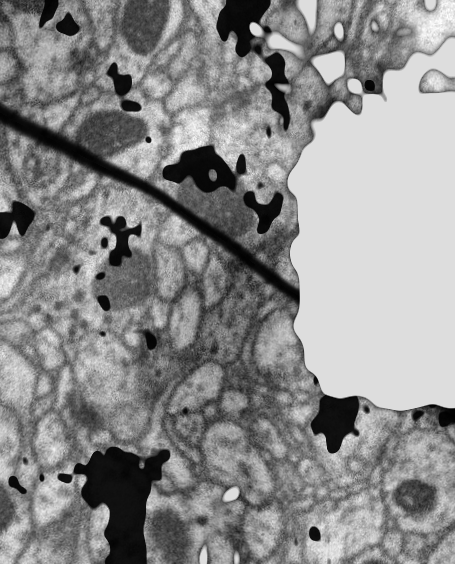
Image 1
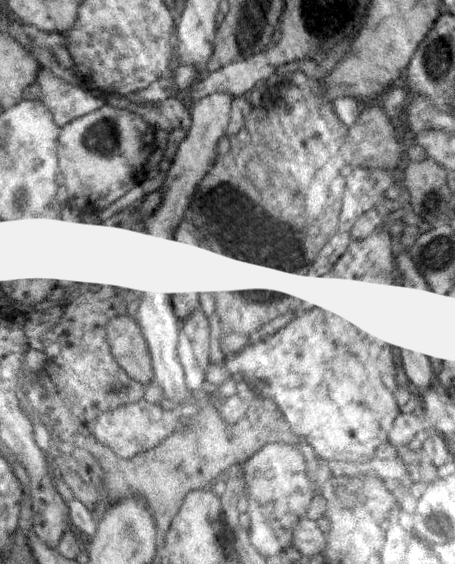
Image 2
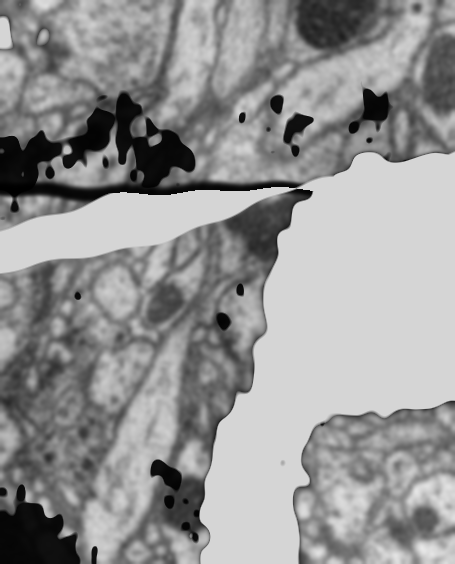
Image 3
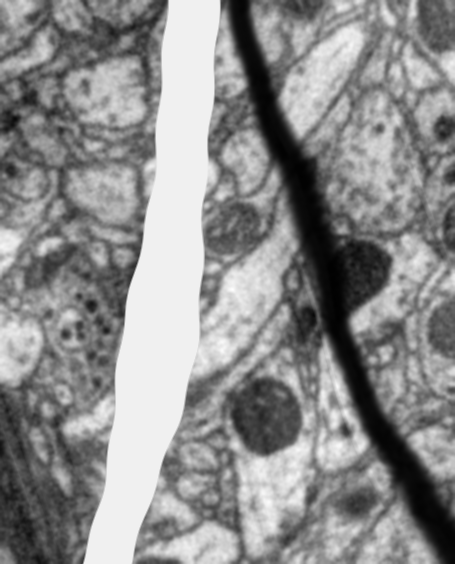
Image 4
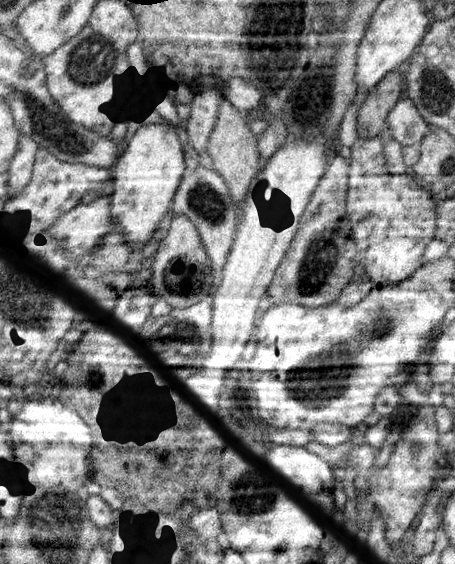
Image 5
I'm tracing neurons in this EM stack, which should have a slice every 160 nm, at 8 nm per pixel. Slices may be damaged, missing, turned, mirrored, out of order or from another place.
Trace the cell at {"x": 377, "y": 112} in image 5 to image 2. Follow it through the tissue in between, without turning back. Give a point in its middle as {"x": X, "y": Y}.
{"x": 370, "y": 143}

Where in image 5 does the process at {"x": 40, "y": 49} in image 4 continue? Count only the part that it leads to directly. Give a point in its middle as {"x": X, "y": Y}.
{"x": 22, "y": 164}

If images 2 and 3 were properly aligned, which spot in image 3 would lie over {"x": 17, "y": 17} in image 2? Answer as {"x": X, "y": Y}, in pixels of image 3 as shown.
{"x": 9, "y": 6}

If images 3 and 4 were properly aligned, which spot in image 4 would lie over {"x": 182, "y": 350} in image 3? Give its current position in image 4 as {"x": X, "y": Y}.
{"x": 267, "y": 282}

